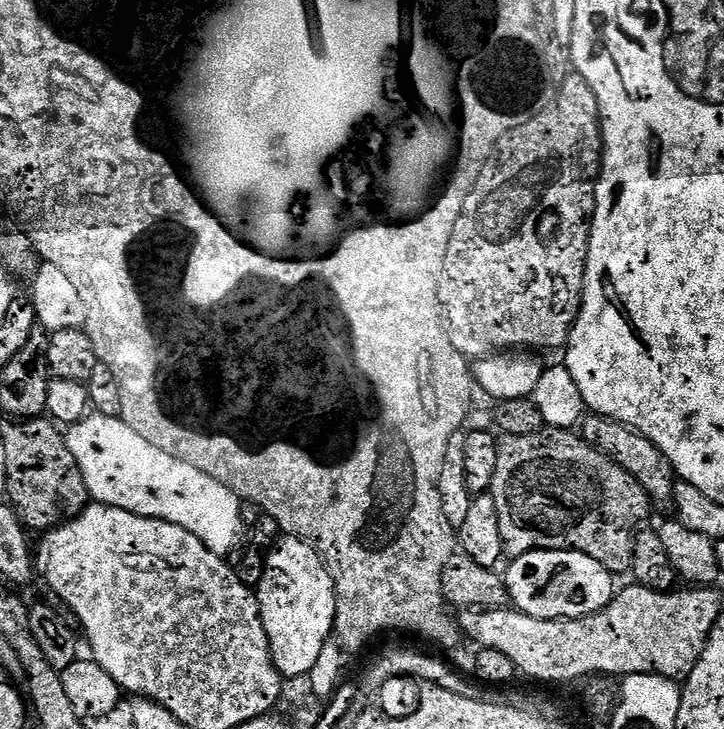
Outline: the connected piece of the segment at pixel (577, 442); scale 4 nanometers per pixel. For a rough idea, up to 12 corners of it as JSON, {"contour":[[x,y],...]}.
{"contour":[[572,430],[504,436],[505,553],[631,573],[654,502]]}

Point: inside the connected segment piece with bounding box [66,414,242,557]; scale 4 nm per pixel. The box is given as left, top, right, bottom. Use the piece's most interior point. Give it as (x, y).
(121, 469)

